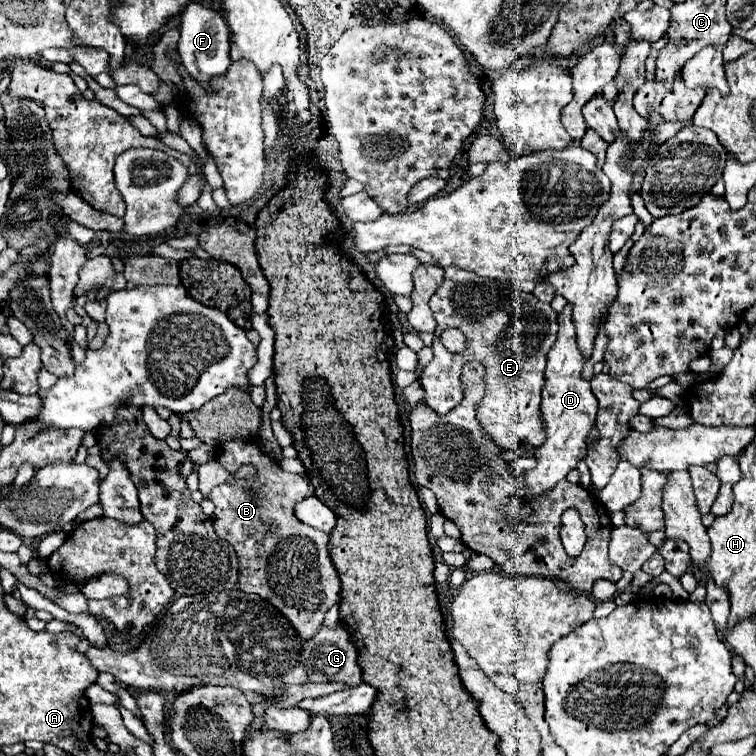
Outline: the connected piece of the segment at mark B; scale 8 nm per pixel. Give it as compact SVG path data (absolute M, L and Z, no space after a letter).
M250 439L222 443L216 459L230 473L244 463L252 463L258 469L254 479L230 479L208 495L216 505L212 517L214 531L220 539L234 545L240 559L240 591L268 599L290 619L300 639L310 639L318 631L324 613L340 599L340 577L326 549L330 535L302 525L294 515L294 505L304 497L314 495L310 479L286 473L258 447L256 441Z

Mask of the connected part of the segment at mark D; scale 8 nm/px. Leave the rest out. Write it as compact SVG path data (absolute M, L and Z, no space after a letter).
M568 303L562 313L558 313L558 339L548 351L546 365L546 385L542 391L542 415L546 423L546 441L536 449L538 465L532 471L526 471L526 483L532 487L532 493L544 493L558 481L562 481L570 469L578 465L578 461L586 455L586 439L594 429L598 415L598 399L590 389L590 381L582 377L584 365L590 361L582 355L576 343L576 331L572 323L572 305Z

